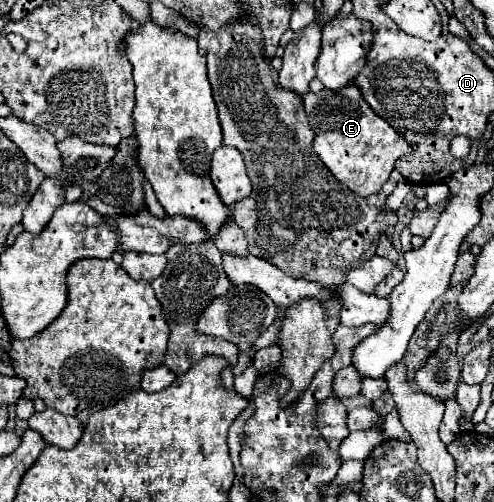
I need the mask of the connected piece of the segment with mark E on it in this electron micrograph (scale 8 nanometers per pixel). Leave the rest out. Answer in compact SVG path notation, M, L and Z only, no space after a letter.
M347 85L339 91L323 89L321 93L307 93L303 101L309 123L317 129L313 151L319 159L353 193L359 193L361 197L379 193L383 183L389 179L395 161L407 155L411 145L407 145L401 133L397 133L367 105L355 85Z

